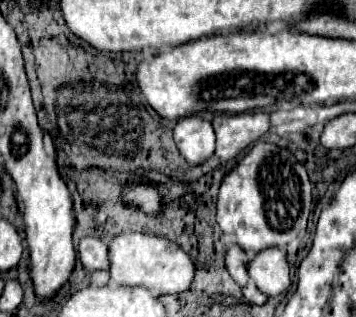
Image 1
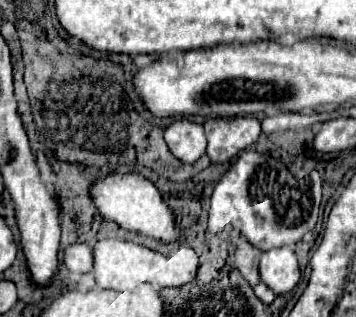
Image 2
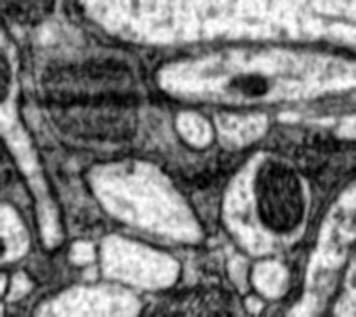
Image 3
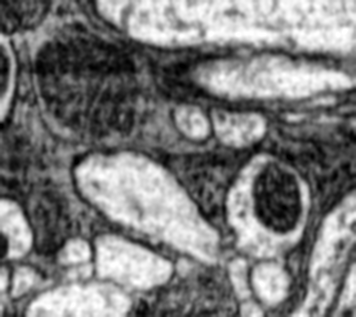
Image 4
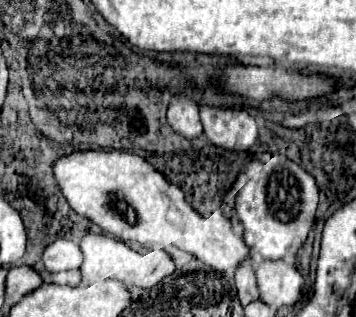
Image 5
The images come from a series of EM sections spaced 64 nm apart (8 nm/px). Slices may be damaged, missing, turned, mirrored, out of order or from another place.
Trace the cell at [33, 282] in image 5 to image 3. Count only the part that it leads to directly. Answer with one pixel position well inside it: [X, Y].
[22, 284]

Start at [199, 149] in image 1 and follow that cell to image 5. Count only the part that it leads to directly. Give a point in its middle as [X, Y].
[183, 112]

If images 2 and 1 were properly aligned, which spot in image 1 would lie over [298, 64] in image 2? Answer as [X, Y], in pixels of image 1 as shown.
[308, 58]

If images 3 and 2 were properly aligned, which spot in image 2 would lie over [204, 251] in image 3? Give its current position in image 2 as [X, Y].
[214, 245]

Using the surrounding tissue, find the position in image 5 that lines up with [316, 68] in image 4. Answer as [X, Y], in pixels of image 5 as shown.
[309, 73]

